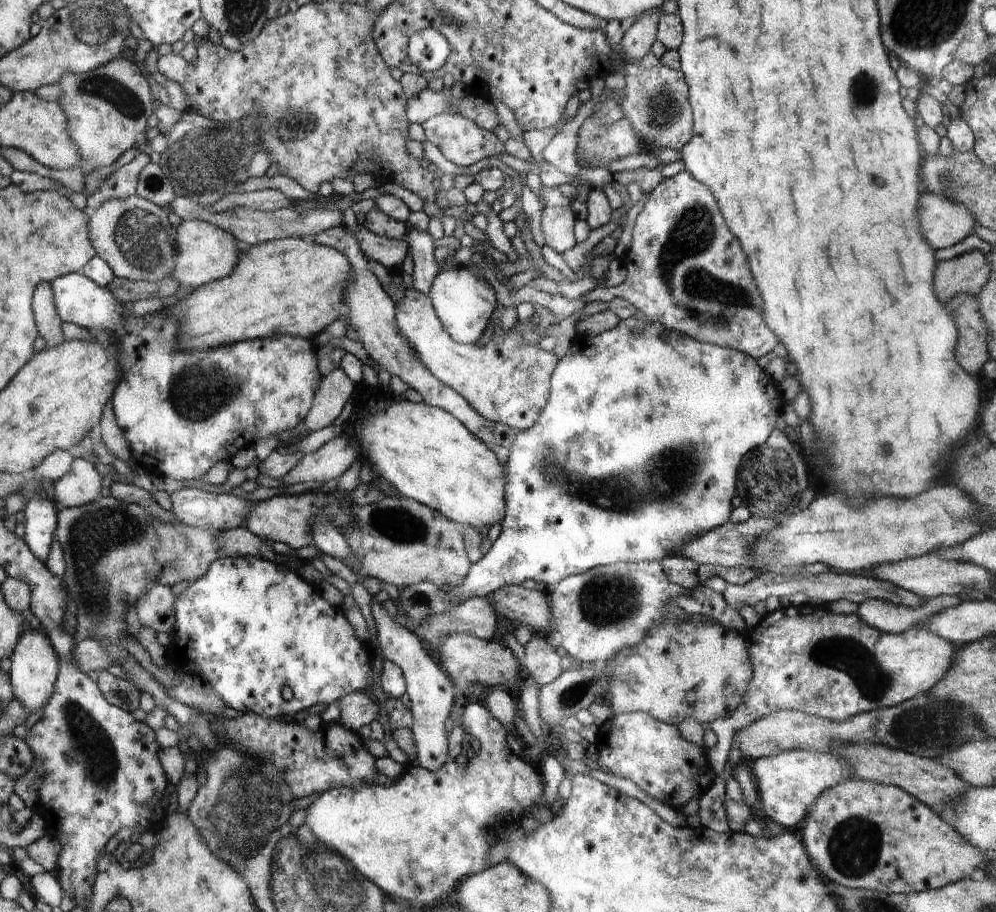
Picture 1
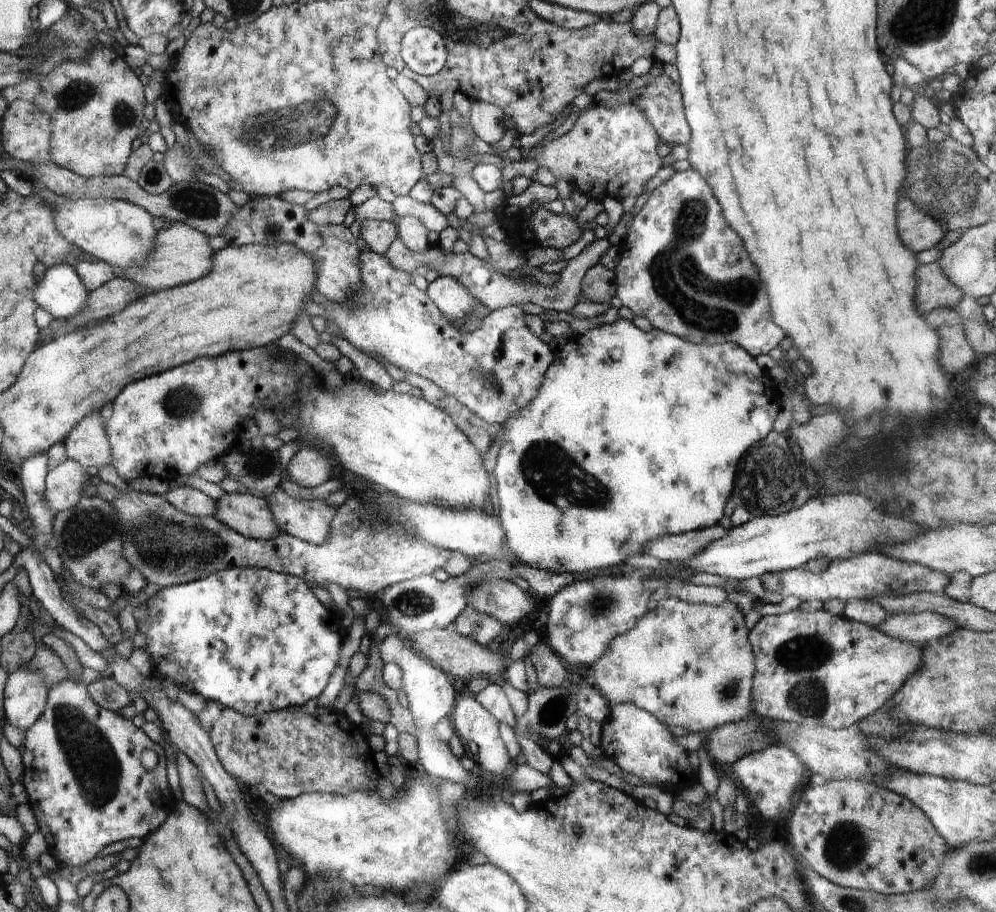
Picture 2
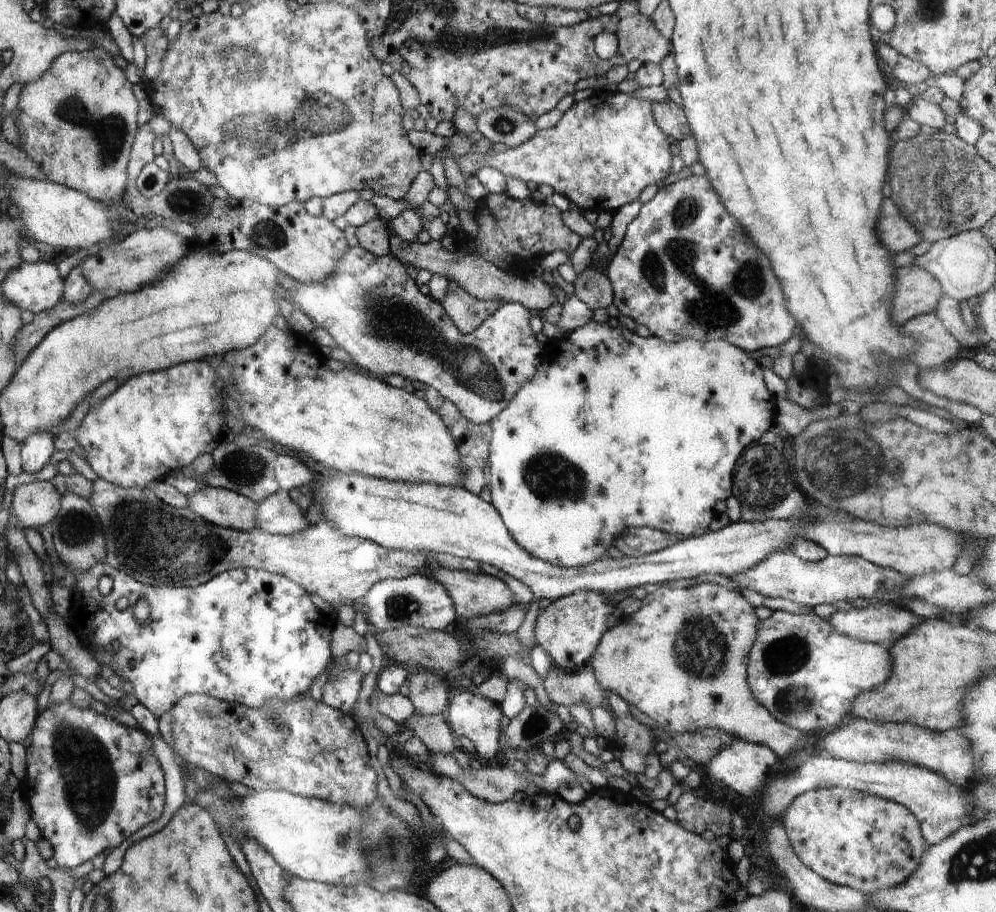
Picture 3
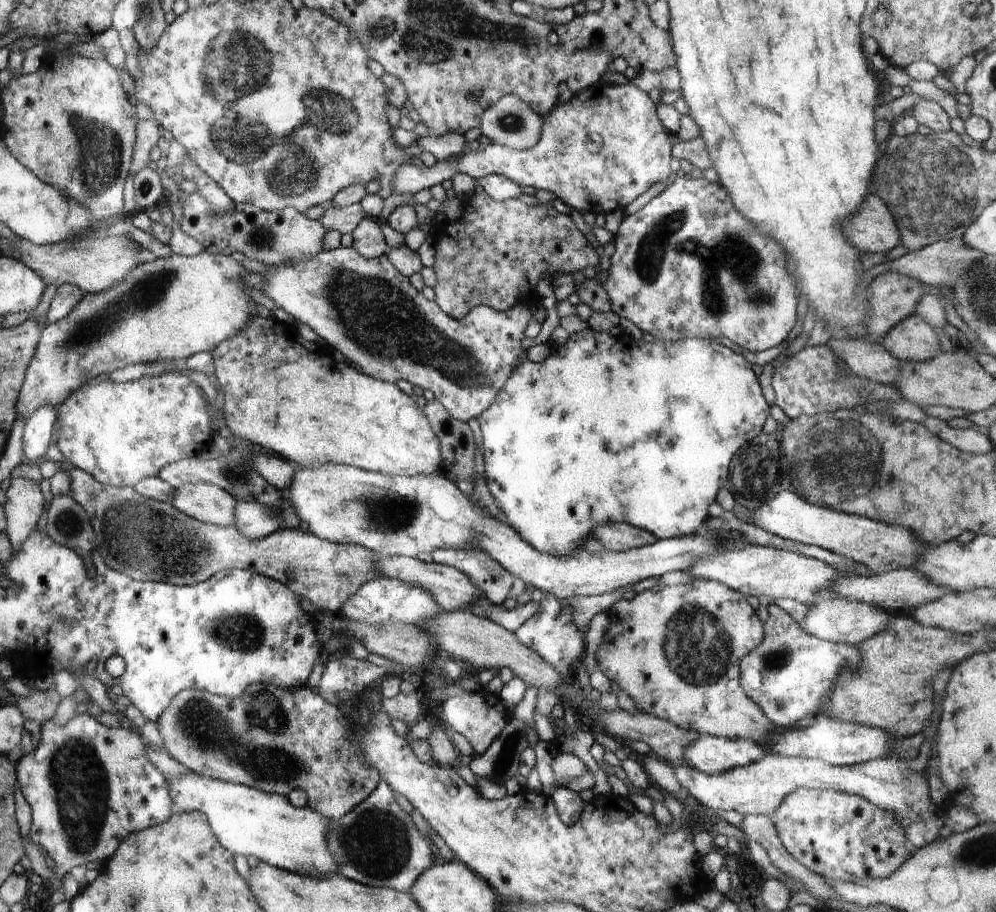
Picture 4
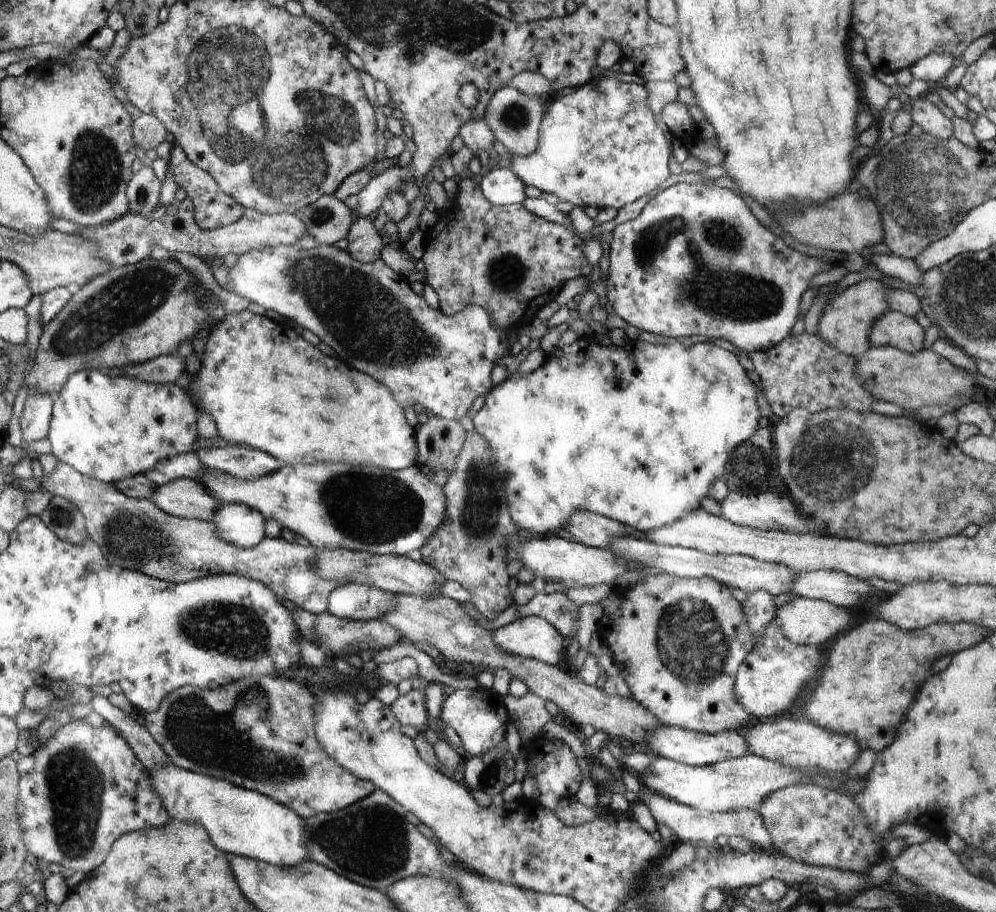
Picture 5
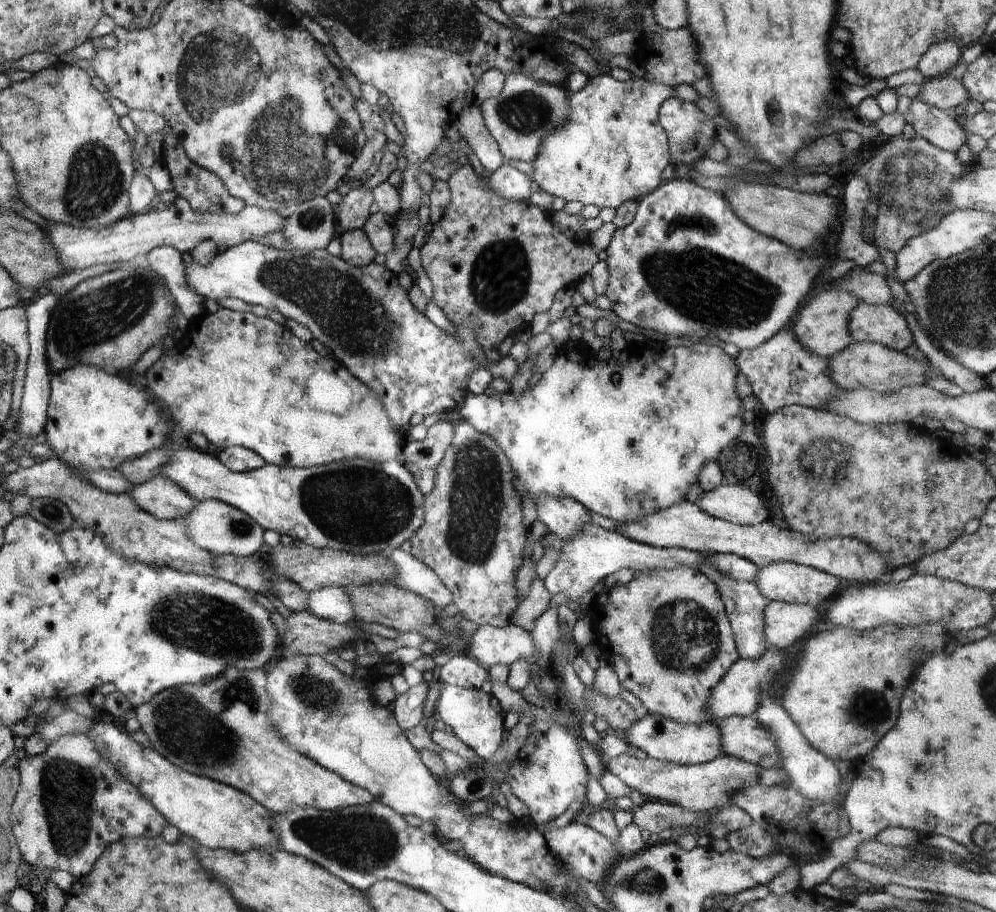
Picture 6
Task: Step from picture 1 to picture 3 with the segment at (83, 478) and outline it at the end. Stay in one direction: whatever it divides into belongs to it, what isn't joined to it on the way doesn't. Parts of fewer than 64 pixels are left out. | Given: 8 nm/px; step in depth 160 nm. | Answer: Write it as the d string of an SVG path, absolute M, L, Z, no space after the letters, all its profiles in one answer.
M50 481L18 485L12 493L10 510L15 512L22 528L37 528L57 517L61 495Z

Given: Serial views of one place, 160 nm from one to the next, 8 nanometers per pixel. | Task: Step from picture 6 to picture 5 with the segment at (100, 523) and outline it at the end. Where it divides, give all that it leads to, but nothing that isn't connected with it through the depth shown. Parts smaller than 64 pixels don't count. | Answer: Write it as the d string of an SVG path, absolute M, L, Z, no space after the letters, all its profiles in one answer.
M59 461L50 474L44 474L40 479L41 488L45 488L53 495L61 496L69 500L85 518L85 526L88 528L88 536L101 547L108 562L114 565L147 574L152 578L166 580L169 583L185 583L201 579L204 576L218 574L237 574L265 583L280 598L291 600L308 612L319 615L329 610L329 598L338 586L344 584L322 577L317 573L318 548L302 546L298 543L290 543L282 537L265 537L260 544L240 548L227 543L217 533L214 522L202 519L185 519L164 512L161 507L150 499L137 499L118 490L114 483L100 482L77 471L73 466Z

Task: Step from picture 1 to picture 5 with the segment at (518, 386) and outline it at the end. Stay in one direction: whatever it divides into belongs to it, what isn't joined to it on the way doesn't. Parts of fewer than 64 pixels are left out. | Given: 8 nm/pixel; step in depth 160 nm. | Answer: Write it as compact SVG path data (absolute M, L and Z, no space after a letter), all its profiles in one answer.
M295 245L262 247L260 250L251 250L245 255L242 255L234 267L229 268L229 277L231 292L248 298L250 302L264 306L266 310L275 310L282 318L287 317L290 319L291 323L298 329L302 330L302 326L308 328L308 331L312 331L324 344L328 344L340 358L344 358L344 362L350 362L350 366L354 366L356 370L361 370L364 374L370 375L378 382L389 387L403 408L406 405L422 404L424 408L427 408L428 412L432 412L432 415L434 414L436 417L442 417L448 420L457 421L460 418L464 418L468 414L474 400L478 396L486 396L496 386L492 383L492 379L490 379L490 373L496 366L497 360L505 354L509 354L510 347L507 336L511 332L519 331L518 328L508 328L503 331L495 327L487 310L483 309L480 305L466 305L460 313L452 316L445 315L439 308L435 309L428 306L423 296L414 294L412 288L406 282L406 276L394 272L381 258L376 262L361 263L348 250L339 249L335 245L321 245L318 248L309 250L298 248Z

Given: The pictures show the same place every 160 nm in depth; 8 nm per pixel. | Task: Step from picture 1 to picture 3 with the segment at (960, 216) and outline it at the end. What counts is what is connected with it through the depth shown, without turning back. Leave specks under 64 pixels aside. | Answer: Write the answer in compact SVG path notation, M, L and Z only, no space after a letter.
M890 198L882 200L878 234L884 246L893 253L910 251L913 246L923 241L921 234L898 212Z

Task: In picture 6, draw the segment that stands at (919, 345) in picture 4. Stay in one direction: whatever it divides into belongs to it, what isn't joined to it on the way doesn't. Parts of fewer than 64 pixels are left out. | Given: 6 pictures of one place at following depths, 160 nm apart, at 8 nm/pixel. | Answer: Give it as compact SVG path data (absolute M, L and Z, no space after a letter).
M859 301L850 316L852 342L880 343L895 351L903 351L913 343L912 331L897 306Z

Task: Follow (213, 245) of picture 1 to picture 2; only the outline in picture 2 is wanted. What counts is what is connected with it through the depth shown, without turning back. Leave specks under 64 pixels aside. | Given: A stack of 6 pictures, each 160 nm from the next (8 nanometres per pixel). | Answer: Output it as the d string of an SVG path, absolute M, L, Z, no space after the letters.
M173 223L166 230L158 230L157 245L154 246L153 257L144 266L130 266L126 270L116 268L116 276L122 280L132 280L138 288L148 290L170 289L185 285L188 282L197 281L213 272L213 254L216 253L210 247L210 236L202 231L194 230L187 224Z

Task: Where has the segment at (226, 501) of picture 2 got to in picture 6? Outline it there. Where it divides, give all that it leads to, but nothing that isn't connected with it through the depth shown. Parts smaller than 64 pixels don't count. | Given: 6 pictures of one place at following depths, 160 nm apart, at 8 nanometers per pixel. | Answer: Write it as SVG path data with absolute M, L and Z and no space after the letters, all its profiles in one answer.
M162 474L135 485L130 496L142 510L168 520L188 517L199 503L177 482Z

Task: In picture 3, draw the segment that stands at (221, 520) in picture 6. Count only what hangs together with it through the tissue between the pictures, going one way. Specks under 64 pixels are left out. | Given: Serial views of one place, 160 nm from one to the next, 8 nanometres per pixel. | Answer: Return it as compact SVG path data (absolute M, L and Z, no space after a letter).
M280 487L273 495L257 503L256 528L273 535L294 536L312 526L308 523L307 511Z

